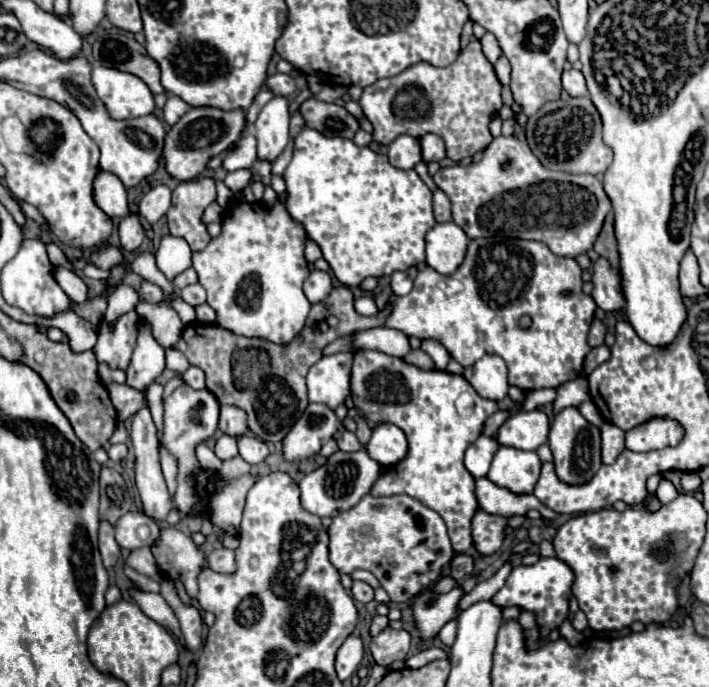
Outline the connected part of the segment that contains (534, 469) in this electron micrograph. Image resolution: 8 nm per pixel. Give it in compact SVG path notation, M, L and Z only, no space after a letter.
M500 446L500 450L494 454L488 478L516 494L532 494L540 476L540 466L542 462L536 452Z

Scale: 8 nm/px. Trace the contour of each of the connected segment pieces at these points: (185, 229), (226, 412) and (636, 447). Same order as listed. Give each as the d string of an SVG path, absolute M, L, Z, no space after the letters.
M198 178L180 182L172 190L172 206L168 226L174 236L186 238L192 250L204 250L210 242L206 226L202 224L202 212L216 200L216 186L212 178Z
M222 406L220 408L220 430L228 436L242 436L248 432L246 412L238 406Z
M654 418L642 426L626 432L626 448L632 452L650 452L666 446L676 446L684 436L678 422L668 418Z

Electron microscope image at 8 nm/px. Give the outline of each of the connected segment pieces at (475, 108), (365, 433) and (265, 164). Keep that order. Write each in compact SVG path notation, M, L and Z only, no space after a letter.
M472 40L454 60L454 64L438 68L432 64L414 64L406 72L376 80L366 86L358 104L374 126L374 140L390 144L394 138L408 132L408 136L422 138L424 134L438 134L446 144L446 156L454 162L474 156L492 142L490 120L500 112L502 84L494 66L482 52L478 40Z
M352 408L350 410L350 416L356 420L356 424L358 424L358 430L356 430L356 436L358 436L358 440L360 440L360 444L362 446L366 446L368 444L368 440L370 440L370 434L372 434L372 430L368 428L368 424L364 422L364 418L362 416L358 416L358 412Z
M258 160L256 172L258 172L258 176L262 178L265 186L271 185L272 162L268 162L268 160Z

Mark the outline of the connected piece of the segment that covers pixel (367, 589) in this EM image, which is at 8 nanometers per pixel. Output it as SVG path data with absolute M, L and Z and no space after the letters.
M356 580L356 582L352 584L352 596L354 596L358 602L362 602L362 604L372 602L372 600L374 600L374 588L372 588L370 584L366 584L366 582Z

